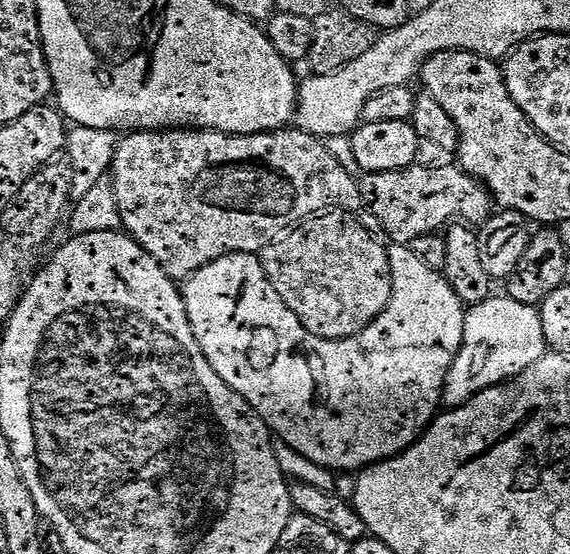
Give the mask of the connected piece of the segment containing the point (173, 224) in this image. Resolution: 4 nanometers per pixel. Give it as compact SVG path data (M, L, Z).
M175 129L173 131L136 131L127 134L116 149L116 157L112 168L116 203L122 227L126 234L146 250L155 261L170 274L175 281L185 281L204 269L212 261L225 255L249 255L260 253L269 243L276 243L283 235L294 230L299 223L321 215L324 211L341 209L359 217L367 214L366 203L362 199L362 189L357 178L350 176L350 171L325 147L323 140L316 135L297 129L281 131L265 131L259 135L225 135L219 131L200 131L197 129Z

